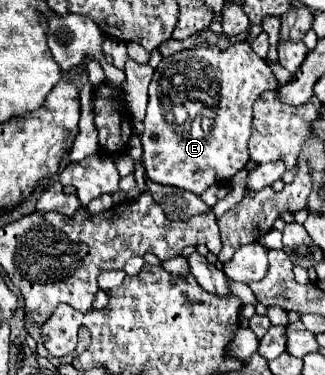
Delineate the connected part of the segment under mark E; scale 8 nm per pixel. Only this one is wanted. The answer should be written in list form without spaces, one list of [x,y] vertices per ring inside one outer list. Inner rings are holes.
[[[237,42],[227,50],[219,50],[217,46],[199,46],[193,50],[183,50],[179,54],[173,54],[165,60],[165,66],[159,64],[155,68],[153,80],[149,84],[149,106],[145,116],[145,130],[141,134],[143,144],[143,162],[147,168],[147,178],[163,184],[163,186],[175,186],[181,190],[189,190],[193,194],[203,194],[213,184],[229,182],[239,170],[245,168],[249,162],[247,142],[251,134],[251,106],[265,90],[275,90],[277,80],[271,72],[271,68],[265,64],[263,58],[259,58],[247,42]],[[187,72],[195,72],[199,80],[209,80],[209,96],[213,98],[213,104],[209,108],[201,110],[199,116],[193,120],[187,120],[185,124],[177,122],[177,100],[185,98],[185,84],[173,86],[173,80],[197,80],[197,78],[185,78]]]

